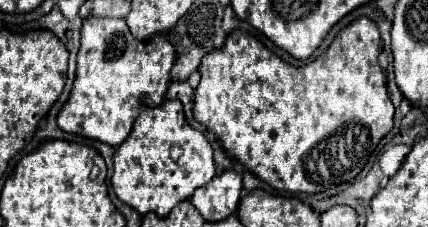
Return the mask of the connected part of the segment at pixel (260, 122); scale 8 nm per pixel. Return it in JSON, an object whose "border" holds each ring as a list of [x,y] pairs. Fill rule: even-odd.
{"border":[[[361,16],[341,30],[323,56],[303,68],[295,68],[253,36],[235,30],[227,36],[225,46],[209,52],[199,66],[201,82],[195,90],[193,116],[217,134],[229,156],[237,158],[269,186],[305,194],[325,192],[351,182],[363,170],[379,140],[393,128],[393,104],[379,66],[379,46],[381,36],[377,24]]]}

